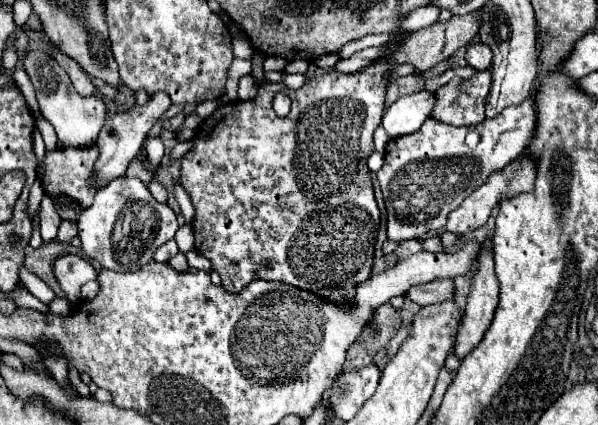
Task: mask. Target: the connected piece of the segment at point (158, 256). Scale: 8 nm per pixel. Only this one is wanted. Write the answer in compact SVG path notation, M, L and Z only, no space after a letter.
M170 240L170 242L162 244L162 246L154 252L154 260L156 260L156 262L168 262L174 254L178 254L178 244L176 244L174 240Z

